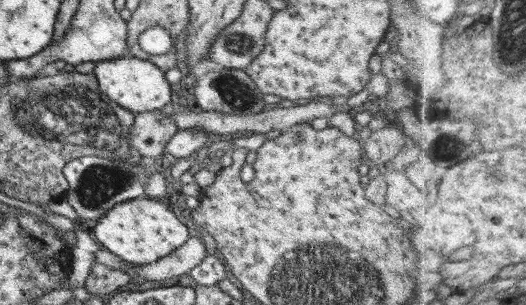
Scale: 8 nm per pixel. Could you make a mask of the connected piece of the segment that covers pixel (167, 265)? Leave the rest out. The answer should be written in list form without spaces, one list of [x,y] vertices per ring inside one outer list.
[[[190,234],[183,245],[174,249],[169,255],[158,259],[155,263],[149,265],[137,265],[137,269],[128,270],[126,274],[138,275],[145,281],[163,281],[170,280],[172,283],[183,273],[201,263],[206,256],[204,242],[196,235]]]

